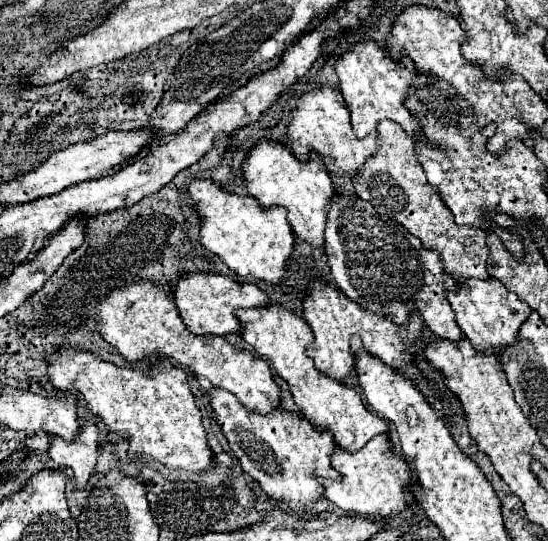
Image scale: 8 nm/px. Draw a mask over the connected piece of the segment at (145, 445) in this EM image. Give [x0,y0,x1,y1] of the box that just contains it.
[49,351,215,473]

